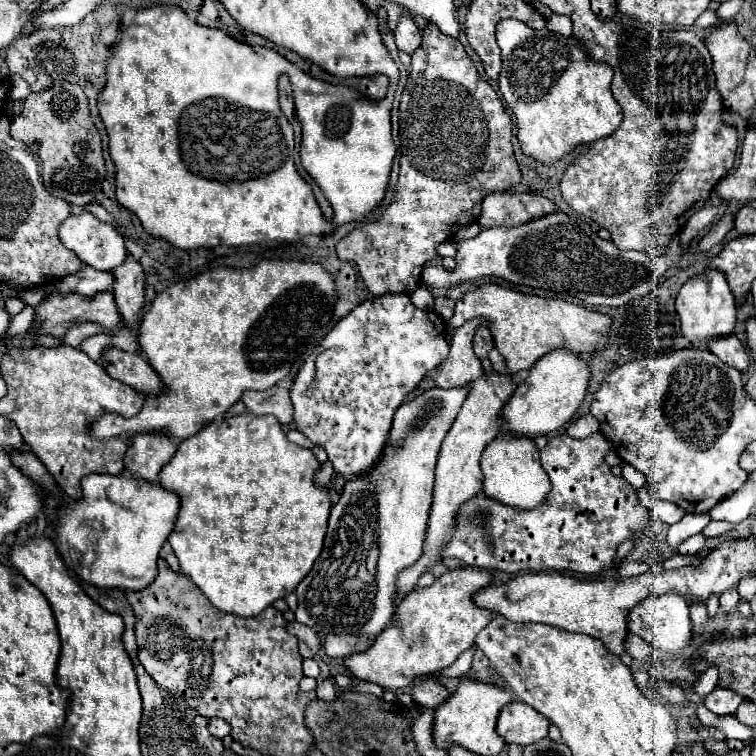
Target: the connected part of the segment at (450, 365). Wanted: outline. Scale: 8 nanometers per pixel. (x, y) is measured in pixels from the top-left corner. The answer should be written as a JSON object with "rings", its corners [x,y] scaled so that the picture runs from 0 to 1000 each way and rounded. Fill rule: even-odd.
{"rings":[[[626,421],[604,434],[597,452],[597,466],[589,479],[575,492],[575,505],[581,513],[607,513],[626,503],[631,503],[639,495],[636,479],[626,468],[623,452],[628,444],[628,437],[634,431],[647,431],[642,421]]]}

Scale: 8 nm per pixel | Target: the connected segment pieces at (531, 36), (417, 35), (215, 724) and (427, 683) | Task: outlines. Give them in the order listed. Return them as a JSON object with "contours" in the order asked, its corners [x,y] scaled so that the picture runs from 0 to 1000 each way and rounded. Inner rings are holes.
{"contours":[[[[668,26],[657,34],[657,58],[665,71],[660,119],[684,156],[684,185],[694,206],[731,217],[763,193],[776,193],[819,169],[824,148],[808,124],[811,93],[779,79],[761,50]]],[[[538,21],[530,24],[522,40],[522,56],[525,56],[525,63],[538,71],[546,71],[557,61],[557,42],[546,29],[546,24],[538,24]]],[[[279,950],[276,952],[276,968],[282,974],[287,974],[287,976],[298,976],[306,968],[306,960],[298,952],[292,952],[292,950]]],[[[554,899],[549,907],[544,907],[544,921],[554,934],[578,937],[597,921],[597,915],[575,899]]]]}

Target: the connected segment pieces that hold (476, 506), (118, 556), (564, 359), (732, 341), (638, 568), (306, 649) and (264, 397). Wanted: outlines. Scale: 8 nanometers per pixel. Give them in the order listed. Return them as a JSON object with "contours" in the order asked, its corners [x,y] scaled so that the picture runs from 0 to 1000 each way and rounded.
{"contours":[[[[787,571],[769,582],[750,574],[729,579],[716,595],[716,614],[731,643],[726,659],[710,675],[684,675],[634,653],[626,659],[626,664],[615,664],[615,669],[610,669],[610,680],[604,680],[604,706],[599,706],[599,717],[594,717],[589,725],[586,738],[607,738],[618,749],[663,754],[671,759],[689,754],[758,754],[769,759],[792,759],[806,754],[821,717],[827,717],[832,709],[845,712],[845,704],[858,696],[866,704],[882,704],[882,696],[864,693],[864,680],[845,664],[837,643],[827,632],[808,627],[808,619],[800,614],[803,598],[808,598],[808,587],[798,571]]],[[[118,627],[107,635],[107,659],[86,669],[97,672],[97,685],[118,688],[131,706],[131,738],[115,757],[102,757],[104,765],[131,778],[165,783],[192,780],[205,767],[210,728],[234,685],[234,653],[176,630]]],[[[734,463],[716,474],[697,495],[694,505],[684,511],[668,540],[663,542],[663,553],[671,558],[673,574],[681,577],[721,577],[747,558],[755,556],[769,529],[774,526],[779,505],[779,481],[763,468],[753,468],[753,463]]],[[[967,442],[964,447],[954,447],[954,452],[938,452],[938,466],[943,466],[956,481],[970,484],[980,495],[985,495],[991,489],[993,474],[991,474],[985,458],[972,447],[972,442]]],[[[824,742],[817,751],[817,757],[821,765],[832,765],[845,762],[860,754],[860,750],[854,745],[849,743],[831,743]]],[[[385,823],[380,831],[382,831],[382,839],[388,839],[396,847],[396,862],[401,870],[414,870],[422,862],[425,849],[414,831],[401,828],[396,823]]],[[[361,511],[348,519],[327,516],[319,526],[327,537],[327,545],[335,548],[361,548],[372,561],[385,561],[388,556],[388,537],[382,529],[382,516]]]]}

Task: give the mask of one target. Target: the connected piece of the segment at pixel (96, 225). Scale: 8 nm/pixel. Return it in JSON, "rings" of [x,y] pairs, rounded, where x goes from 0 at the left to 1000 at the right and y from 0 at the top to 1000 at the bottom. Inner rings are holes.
{"rings":[[[107,280],[107,283],[94,283],[91,288],[86,288],[86,294],[81,294],[78,304],[78,317],[81,323],[99,333],[104,339],[104,344],[115,352],[123,352],[128,357],[149,357],[152,352],[160,352],[160,347],[165,347],[168,339],[168,328],[165,328],[165,315],[152,307],[152,302],[147,302],[144,296],[128,291],[120,280]]]}

